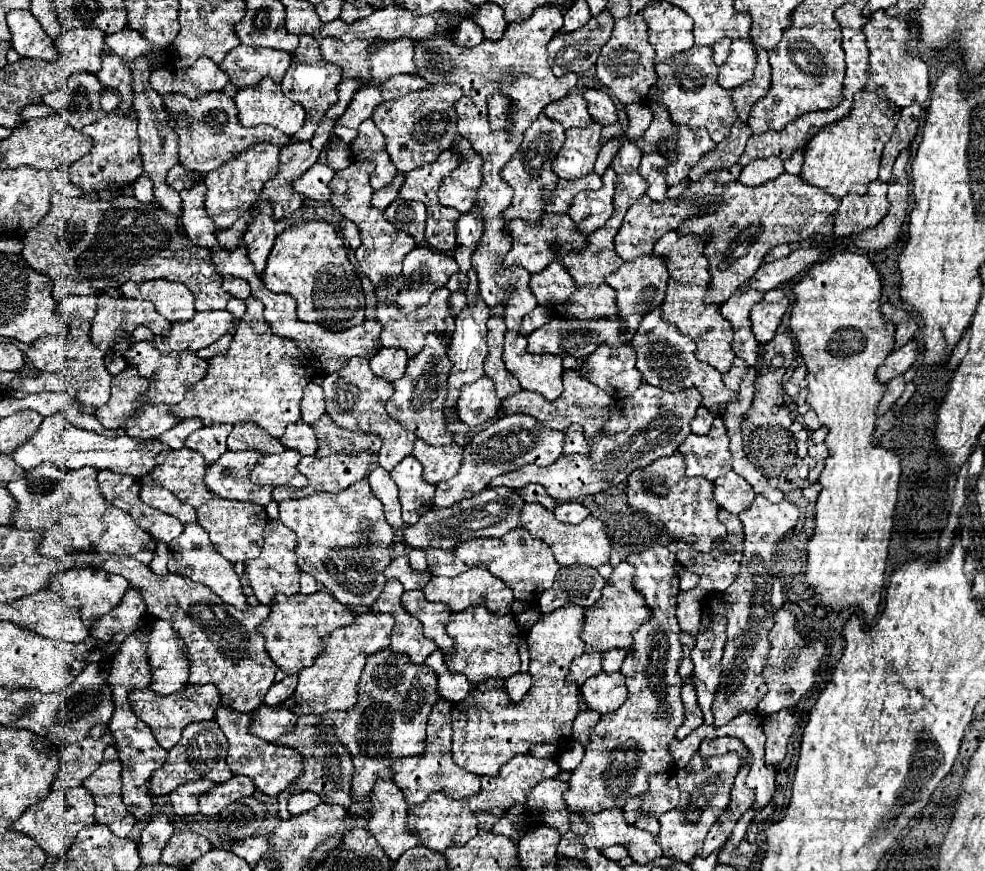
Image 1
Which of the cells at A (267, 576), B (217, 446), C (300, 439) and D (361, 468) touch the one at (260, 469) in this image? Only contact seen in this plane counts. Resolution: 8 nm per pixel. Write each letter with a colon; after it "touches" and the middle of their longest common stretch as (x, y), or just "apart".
A: apart
B: apart
C: touches (296, 450)
D: touches (301, 473)

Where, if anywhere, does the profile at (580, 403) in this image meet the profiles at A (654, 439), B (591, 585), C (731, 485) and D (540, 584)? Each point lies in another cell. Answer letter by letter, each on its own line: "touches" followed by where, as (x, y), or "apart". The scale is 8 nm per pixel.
A: touches (605, 424)
B: apart
C: apart
D: apart

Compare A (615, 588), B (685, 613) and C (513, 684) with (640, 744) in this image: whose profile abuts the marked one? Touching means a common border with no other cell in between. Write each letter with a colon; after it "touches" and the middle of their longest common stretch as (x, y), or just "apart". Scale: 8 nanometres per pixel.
A: touches (642, 596)
B: touches (679, 624)
C: apart

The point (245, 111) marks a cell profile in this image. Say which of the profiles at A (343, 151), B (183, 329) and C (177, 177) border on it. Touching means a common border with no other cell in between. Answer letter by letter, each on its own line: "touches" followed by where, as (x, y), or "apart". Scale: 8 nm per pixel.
A: apart
B: apart
C: apart

